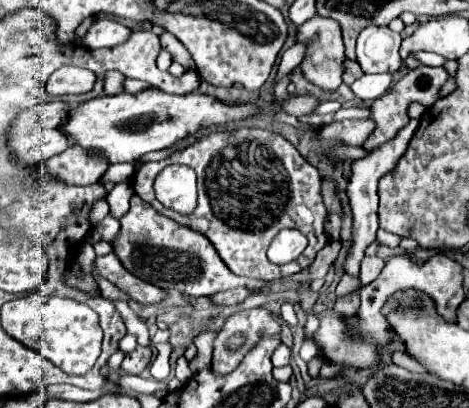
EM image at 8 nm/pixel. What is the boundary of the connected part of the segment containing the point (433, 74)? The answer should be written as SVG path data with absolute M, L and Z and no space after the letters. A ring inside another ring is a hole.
M425 65L415 71L409 71L405 77L401 77L383 97L373 101L371 119L377 123L377 129L375 129L375 135L371 135L371 139L367 139L367 143L363 143L363 147L373 149L373 147L383 145L385 141L393 139L397 135L397 131L409 123L409 115L407 115L409 105L413 101L419 101L425 109L429 109L439 99L439 91L447 79L449 79L449 73L445 71L445 67L425 67Z

